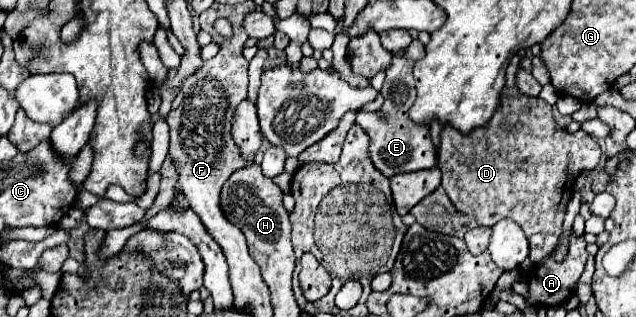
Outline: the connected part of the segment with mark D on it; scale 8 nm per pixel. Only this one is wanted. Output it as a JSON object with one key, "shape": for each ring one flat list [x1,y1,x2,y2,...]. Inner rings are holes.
{"shape":[[514,56,506,68,506,84,500,94,500,110,496,110,488,126,476,128,472,130,472,134,460,134,460,130,456,130,454,126,442,128,440,148,438,148,438,168,442,170,442,188,446,190,456,210,476,220,478,226,494,226,502,218,512,218,524,228,524,234,528,238,540,232,560,236,564,210,572,196,576,174,580,176,582,170,598,166,600,146,584,130,578,130,576,134,562,130,552,116,552,106,548,106,540,98,524,96,516,88,516,70,520,68,518,62,520,58]]}

